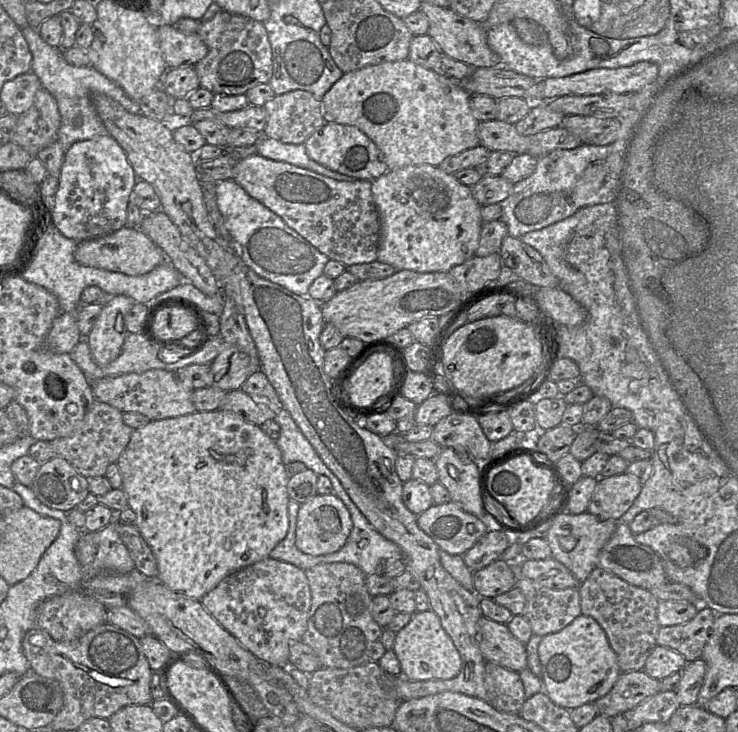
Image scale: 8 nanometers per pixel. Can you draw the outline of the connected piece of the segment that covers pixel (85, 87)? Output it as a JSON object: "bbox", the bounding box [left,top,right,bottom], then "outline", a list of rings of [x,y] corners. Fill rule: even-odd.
{"bbox":[22,25,140,153],"outline":[[[28,25],[22,28],[22,32],[32,54],[31,71],[38,76],[42,87],[49,91],[57,101],[60,114],[57,141],[61,144],[64,153],[77,141],[89,140],[96,136],[108,134],[92,103],[94,93],[101,93],[114,99],[130,113],[140,113],[138,102],[129,97],[118,84],[93,66],[74,66],[68,63],[63,56],[63,50],[47,44],[40,36],[38,28]]]}

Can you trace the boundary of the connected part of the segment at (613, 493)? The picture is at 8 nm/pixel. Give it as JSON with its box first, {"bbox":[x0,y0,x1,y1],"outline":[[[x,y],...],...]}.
{"bbox":[587,472,642,521],"outline":[[[627,472],[598,478],[587,512],[602,520],[619,521],[642,490],[641,480]]]}

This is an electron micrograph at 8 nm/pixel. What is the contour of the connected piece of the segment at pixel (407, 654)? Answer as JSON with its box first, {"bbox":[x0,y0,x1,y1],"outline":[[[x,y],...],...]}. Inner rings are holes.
{"bbox":[392,609,461,680],"outline":[[[431,609],[413,614],[411,621],[396,633],[392,651],[400,662],[402,675],[409,680],[452,679],[461,671],[461,656]]]}

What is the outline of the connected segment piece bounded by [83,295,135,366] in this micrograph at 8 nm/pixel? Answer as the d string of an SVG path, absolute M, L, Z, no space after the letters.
M116 295L102 306L102 310L86 337L93 361L99 366L113 362L121 354L128 334L126 315L135 302Z

